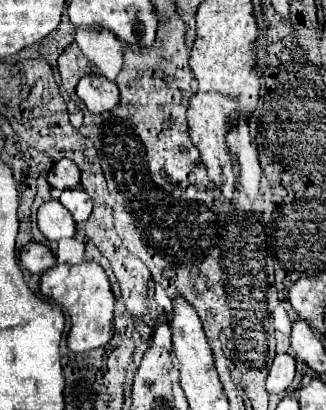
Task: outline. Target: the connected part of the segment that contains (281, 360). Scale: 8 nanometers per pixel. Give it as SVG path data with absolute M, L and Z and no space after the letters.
M278 354L268 370L268 378L266 378L266 390L270 394L286 394L288 386L294 380L294 372L296 372L296 364L292 360L290 354Z

